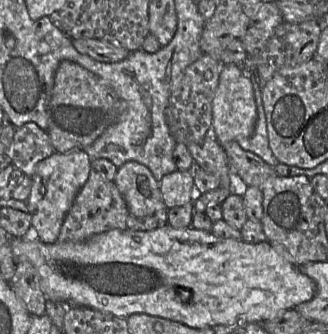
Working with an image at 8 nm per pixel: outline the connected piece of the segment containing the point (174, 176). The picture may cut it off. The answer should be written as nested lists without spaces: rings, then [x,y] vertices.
[[[176,171],[163,176],[158,182],[162,200],[168,209],[194,202],[195,185],[192,171]]]

